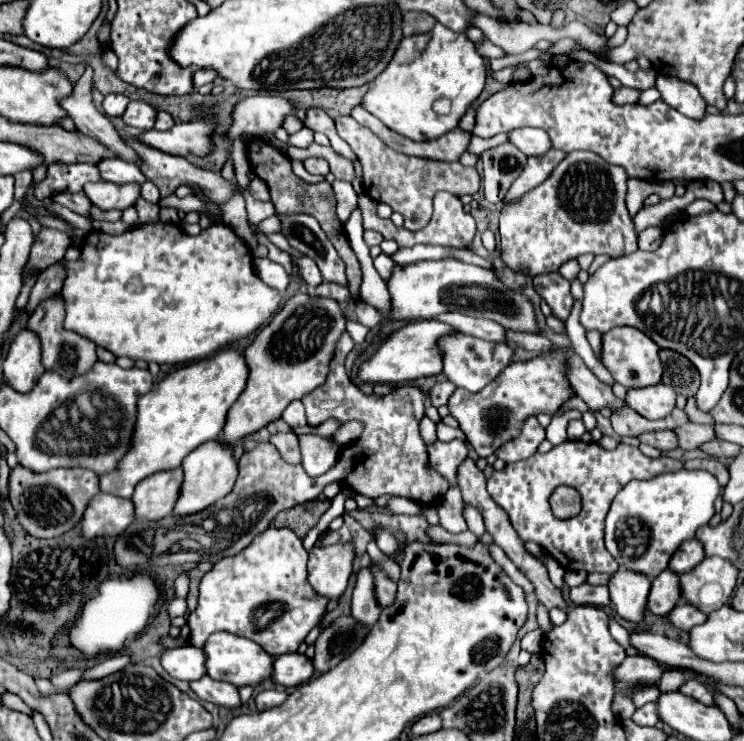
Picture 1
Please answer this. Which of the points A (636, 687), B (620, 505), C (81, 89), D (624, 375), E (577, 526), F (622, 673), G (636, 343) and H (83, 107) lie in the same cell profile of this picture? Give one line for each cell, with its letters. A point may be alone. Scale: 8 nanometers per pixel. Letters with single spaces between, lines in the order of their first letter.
A F
B
C H
D G
E

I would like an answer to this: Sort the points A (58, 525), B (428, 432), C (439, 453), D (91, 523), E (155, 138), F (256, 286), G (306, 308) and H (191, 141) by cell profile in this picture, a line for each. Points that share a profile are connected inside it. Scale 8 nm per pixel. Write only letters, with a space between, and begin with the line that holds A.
A
B
C
D
E H
F
G

